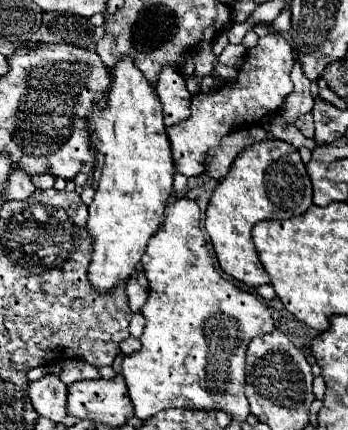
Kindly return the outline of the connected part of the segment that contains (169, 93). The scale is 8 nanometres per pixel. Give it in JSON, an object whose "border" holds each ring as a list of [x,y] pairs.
{"border":[[[170,65],[160,69],[156,93],[164,105],[164,123],[166,127],[188,119],[190,115],[190,93],[186,89],[184,77]]]}

